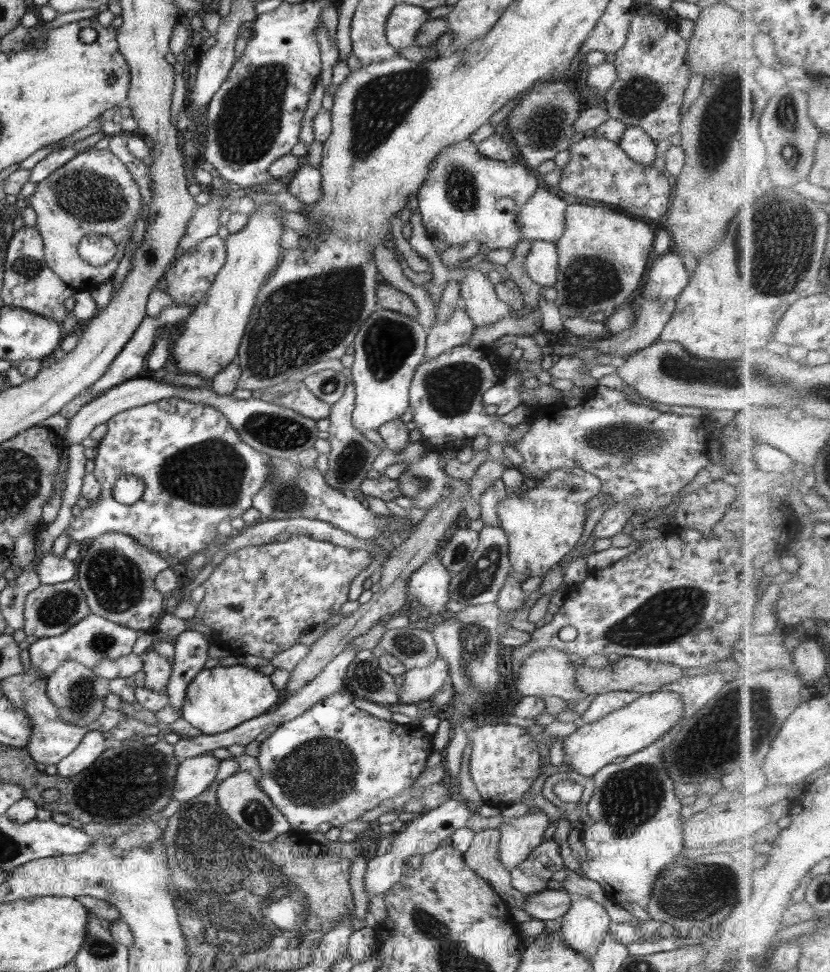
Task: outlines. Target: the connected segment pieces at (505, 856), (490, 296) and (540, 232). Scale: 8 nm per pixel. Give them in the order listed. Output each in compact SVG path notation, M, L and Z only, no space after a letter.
M531 809L524 816L519 818L504 818L498 826L501 832L500 837L500 855L499 859L502 865L508 870L516 867L520 862L526 860L530 852L540 845L544 840L544 831L550 826L550 818L541 809L538 812Z
M477 268L468 269L466 276L459 282L461 303L466 309L466 313L470 315L474 328L494 323L501 318L512 315L512 307L498 299L495 292L495 284L490 282L488 276L484 272L478 271Z
M538 187L518 215L520 241L546 241L556 244L566 229L566 207L571 200L558 192Z

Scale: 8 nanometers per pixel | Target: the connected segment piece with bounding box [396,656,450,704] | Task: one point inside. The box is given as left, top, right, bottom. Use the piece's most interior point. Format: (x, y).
(419, 683)

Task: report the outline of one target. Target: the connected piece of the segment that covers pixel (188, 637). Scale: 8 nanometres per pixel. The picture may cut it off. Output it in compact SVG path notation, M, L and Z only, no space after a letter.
M185 630L173 639L172 644L175 650L174 664L165 693L169 704L182 712L186 689L192 679L204 669L208 649L212 644L206 642L204 636L196 630Z

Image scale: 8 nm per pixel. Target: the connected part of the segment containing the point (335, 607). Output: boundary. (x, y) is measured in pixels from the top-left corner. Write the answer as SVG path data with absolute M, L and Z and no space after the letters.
M292 535L286 542L275 541L260 546L244 546L242 549L236 550L233 554L226 556L224 561L214 568L211 576L202 583L205 588L205 595L203 600L198 604L198 610L194 614L194 620L196 624L206 625L212 629L211 641L213 646L221 647L236 656L252 654L252 656L259 656L260 658L270 660L278 655L278 653L284 652L284 650L299 643L299 639L304 631L314 626L324 625L328 618L334 616L334 614L338 614L340 608L342 608L342 604L348 602L348 590L350 589L352 580L362 571L366 570L370 564L372 564L371 554L366 550L351 550L350 548L343 548L330 542L312 539L305 535Z

